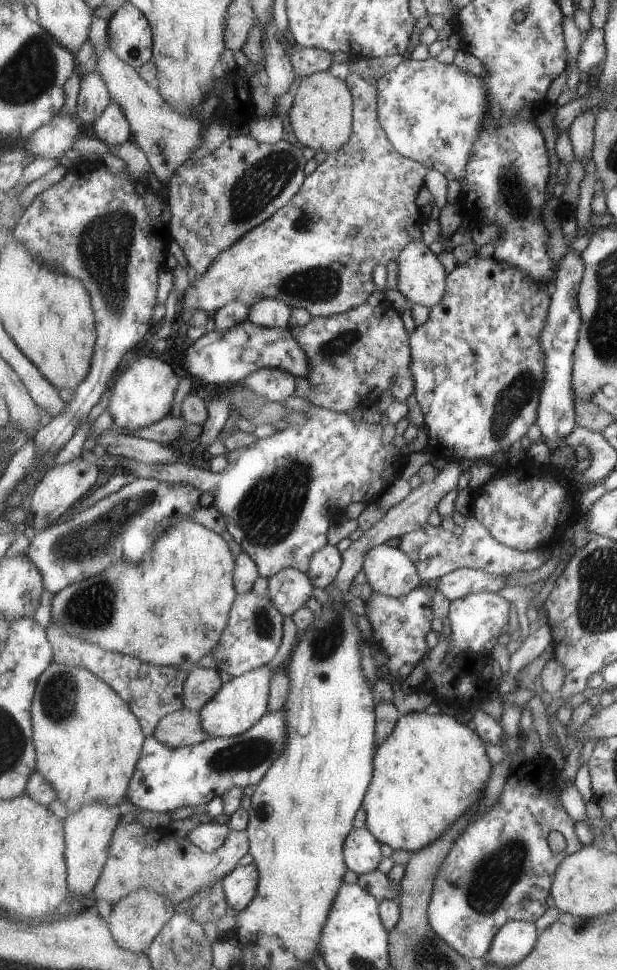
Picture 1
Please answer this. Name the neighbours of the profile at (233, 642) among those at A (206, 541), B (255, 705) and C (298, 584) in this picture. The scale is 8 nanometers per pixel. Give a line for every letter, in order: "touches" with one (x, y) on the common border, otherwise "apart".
A: touches (226, 625)
B: touches (246, 671)
C: touches (276, 606)

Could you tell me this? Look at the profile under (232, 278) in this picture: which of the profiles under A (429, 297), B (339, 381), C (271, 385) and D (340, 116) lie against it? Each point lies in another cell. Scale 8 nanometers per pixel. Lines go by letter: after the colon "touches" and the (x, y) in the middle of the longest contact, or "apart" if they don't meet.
A: touches (408, 246)
B: touches (341, 312)
C: apart
D: touches (353, 118)

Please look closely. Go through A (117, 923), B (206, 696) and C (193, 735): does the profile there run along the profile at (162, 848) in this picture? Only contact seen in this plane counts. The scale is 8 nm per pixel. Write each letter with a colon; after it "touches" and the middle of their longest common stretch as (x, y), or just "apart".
A: touches (148, 889)
B: apart
C: apart

